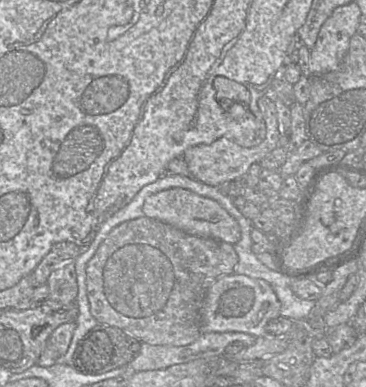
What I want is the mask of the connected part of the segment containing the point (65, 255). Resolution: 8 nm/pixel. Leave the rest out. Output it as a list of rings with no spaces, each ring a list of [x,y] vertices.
[[[69,241],[56,243],[33,271],[37,286],[46,284],[51,272],[61,265],[75,262],[81,252],[82,248],[75,243]]]

